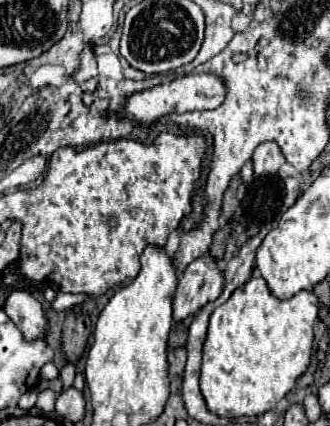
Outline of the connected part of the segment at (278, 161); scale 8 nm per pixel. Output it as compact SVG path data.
M272 140L262 142L256 150L254 150L254 174L262 176L262 174L276 174L280 170L280 166L286 162L278 144L274 144Z

